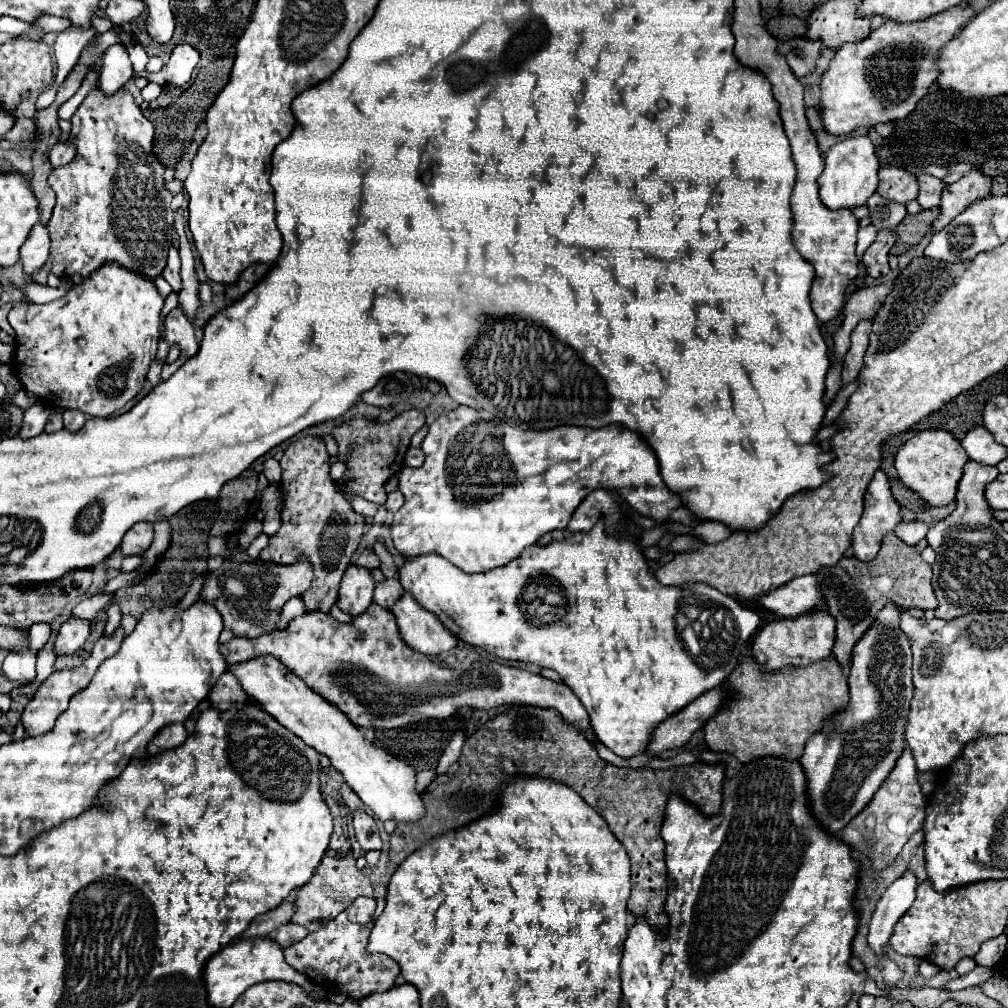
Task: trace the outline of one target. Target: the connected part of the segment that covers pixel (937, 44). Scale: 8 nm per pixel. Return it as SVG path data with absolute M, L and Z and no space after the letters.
M964 4L914 24L894 24L894 20L886 20L858 44L844 44L838 48L820 84L826 130L832 134L848 134L858 126L872 128L878 122L906 118L936 82L940 50L974 14L974 8Z

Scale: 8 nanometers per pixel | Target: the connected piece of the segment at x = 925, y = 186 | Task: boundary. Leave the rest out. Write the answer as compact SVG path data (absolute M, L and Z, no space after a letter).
M918 174L918 186L920 186L920 194L918 194L918 204L926 210L926 208L934 208L940 204L940 192L944 190L944 182L940 178L934 178L930 174Z

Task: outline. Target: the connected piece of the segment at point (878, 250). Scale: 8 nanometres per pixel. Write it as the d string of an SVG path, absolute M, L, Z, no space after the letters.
M880 230L874 244L864 252L862 256L862 262L866 266L866 272L868 276L872 278L882 278L890 272L890 266L888 266L888 254L890 254L890 248L894 246L896 238L890 230Z

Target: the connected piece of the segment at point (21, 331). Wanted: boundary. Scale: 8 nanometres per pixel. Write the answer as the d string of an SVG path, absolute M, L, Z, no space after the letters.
M102 264L94 276L84 278L68 290L66 296L50 304L18 302L8 314L8 322L16 332L14 370L20 374L22 386L42 400L50 400L62 408L74 408L90 416L106 418L132 400L144 386L146 372L156 358L160 342L160 312L164 298L154 280L130 272L120 264Z

